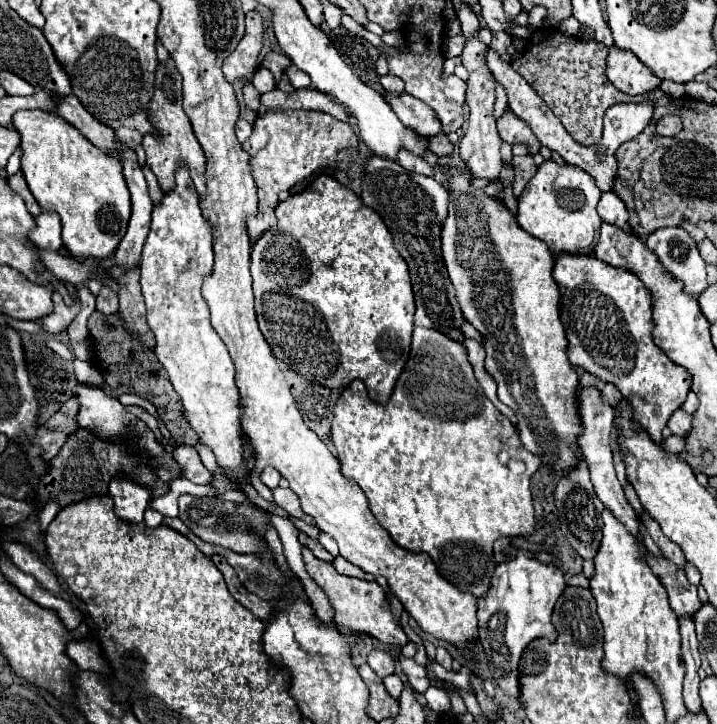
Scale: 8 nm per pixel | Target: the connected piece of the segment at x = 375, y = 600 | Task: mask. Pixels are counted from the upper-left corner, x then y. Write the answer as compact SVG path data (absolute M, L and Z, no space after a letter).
M307 549L307 573L327 593L327 597L335 609L335 621L339 627L347 627L349 631L357 631L357 633L367 633L367 635L379 639L381 643L391 643L391 645L407 643L407 637L405 637L403 629L399 627L399 621L395 619L395 615L385 599L385 591L377 581L369 583L369 581L353 579L353 577L343 577L335 571L333 563L315 559L309 549Z

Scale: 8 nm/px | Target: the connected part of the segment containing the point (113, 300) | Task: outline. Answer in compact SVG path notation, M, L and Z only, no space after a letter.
M101 287L101 293L97 295L97 311L103 315L113 315L119 309L119 297L109 289Z

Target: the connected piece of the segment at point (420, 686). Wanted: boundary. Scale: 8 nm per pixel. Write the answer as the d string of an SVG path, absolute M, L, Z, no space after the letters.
M399 655L399 663L403 667L403 673L409 679L409 685L417 691L417 693L425 693L425 689L429 687L429 677L425 667L417 665L413 659L405 659L403 655Z

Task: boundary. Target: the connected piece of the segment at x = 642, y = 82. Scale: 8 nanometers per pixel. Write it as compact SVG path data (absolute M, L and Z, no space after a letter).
M617 47L609 49L607 77L619 91L627 95L651 93L661 85L661 79L653 75L653 71L639 59L635 59L631 51L617 51Z

